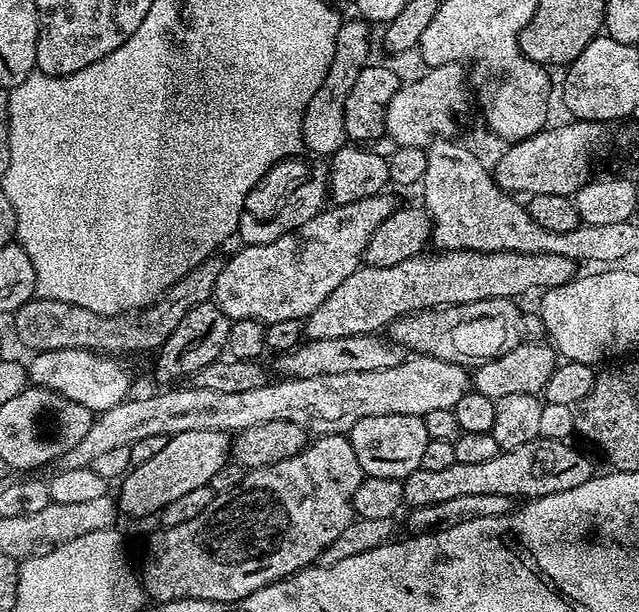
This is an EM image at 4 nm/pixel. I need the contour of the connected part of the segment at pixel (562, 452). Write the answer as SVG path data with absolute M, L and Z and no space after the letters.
M538 436L530 443L522 443L522 447L501 451L486 463L456 463L445 467L442 471L415 469L411 475L403 478L404 499L412 507L442 503L446 499L455 499L457 495L506 495L517 499L535 499L554 495L558 491L570 491L570 487L578 487L578 483L586 483L593 475L591 459L586 454L579 453L572 443Z

